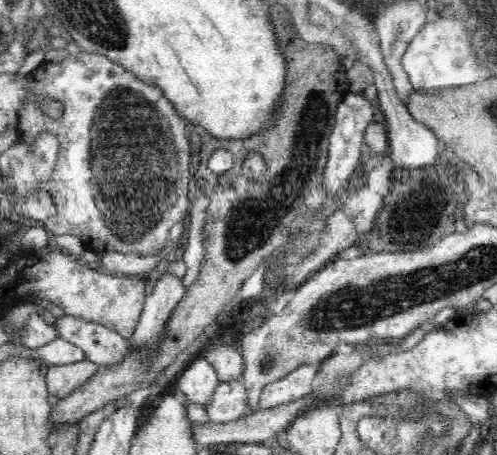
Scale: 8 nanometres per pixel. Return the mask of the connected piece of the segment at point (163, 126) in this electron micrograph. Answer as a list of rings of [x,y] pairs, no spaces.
[[[83,51],[76,55],[69,55],[66,59],[60,63],[47,63],[44,62],[36,71],[30,74],[29,89],[33,93],[37,93],[39,97],[49,97],[54,100],[61,101],[65,105],[65,114],[61,120],[54,120],[45,116],[44,112],[38,104],[27,104],[23,110],[21,110],[21,116],[19,116],[18,135],[23,138],[23,141],[31,145],[41,134],[41,132],[52,132],[59,139],[61,150],[57,158],[52,178],[47,182],[41,184],[40,189],[48,192],[55,203],[55,214],[49,219],[43,221],[40,225],[46,230],[51,230],[54,235],[70,234],[81,239],[85,249],[94,250],[97,254],[108,252],[120,252],[123,254],[135,254],[145,257],[154,257],[159,255],[162,250],[167,249],[169,242],[168,237],[170,230],[173,226],[179,224],[188,216],[189,211],[189,192],[187,192],[187,186],[189,186],[189,168],[191,168],[191,146],[189,146],[189,138],[187,138],[187,132],[185,131],[185,124],[183,124],[183,118],[177,109],[175,104],[171,104],[163,94],[161,90],[155,85],[147,84],[143,80],[137,78],[135,74],[129,73],[129,70],[125,70],[120,64],[113,62],[110,58],[97,53],[88,53]]]

